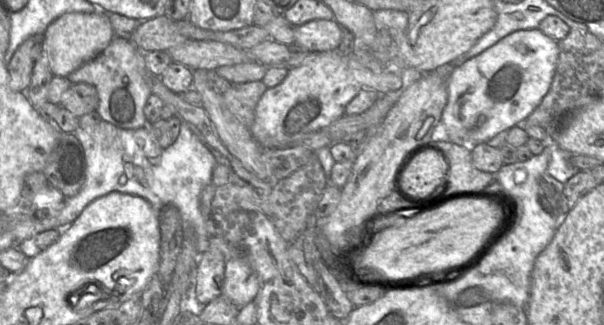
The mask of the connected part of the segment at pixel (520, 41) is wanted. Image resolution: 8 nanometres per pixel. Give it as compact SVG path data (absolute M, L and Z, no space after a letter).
M538 28L519 30L456 67L447 78L448 101L436 140L474 147L516 127L549 91L557 62L558 41Z

